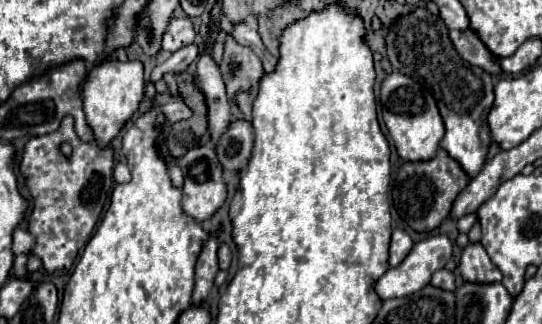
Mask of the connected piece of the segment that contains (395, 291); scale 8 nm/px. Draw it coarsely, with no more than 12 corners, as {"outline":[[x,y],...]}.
{"outline":[[444,234],[414,244],[374,284],[382,300],[414,294],[452,258]]}

